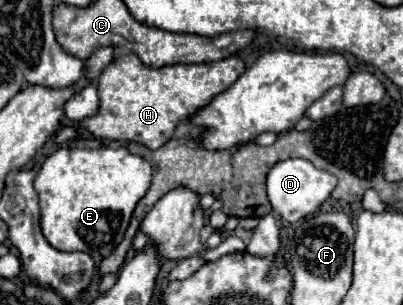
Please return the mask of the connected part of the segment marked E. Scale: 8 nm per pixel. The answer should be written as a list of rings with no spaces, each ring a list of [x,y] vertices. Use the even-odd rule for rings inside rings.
[[[60,148],[56,150],[52,156],[46,158],[46,162],[42,164],[34,180],[34,188],[40,196],[42,234],[56,250],[62,250],[62,252],[80,250],[90,254],[96,262],[108,258],[124,240],[132,212],[140,202],[140,198],[150,188],[150,178],[152,178],[150,162],[138,154],[128,152],[126,148],[116,148],[116,150],[114,148],[96,148],[96,150]]]

